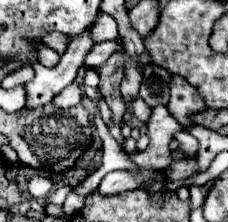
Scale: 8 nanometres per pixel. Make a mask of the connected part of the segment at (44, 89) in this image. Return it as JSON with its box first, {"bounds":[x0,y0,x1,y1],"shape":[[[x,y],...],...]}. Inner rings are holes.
{"bounds":[26,32,94,110],"shape":[[[84,32],[76,38],[70,40],[68,50],[60,56],[58,64],[52,68],[42,66],[40,62],[36,62],[32,67],[35,75],[34,80],[26,82],[26,110],[38,108],[48,104],[56,94],[60,94],[68,84],[74,82],[78,68],[84,62],[84,56],[88,54],[88,50],[94,46],[90,32]]]}

